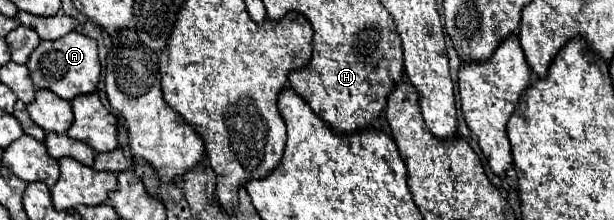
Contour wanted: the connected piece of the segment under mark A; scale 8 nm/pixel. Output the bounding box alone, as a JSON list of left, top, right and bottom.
[26,31,100,101]

